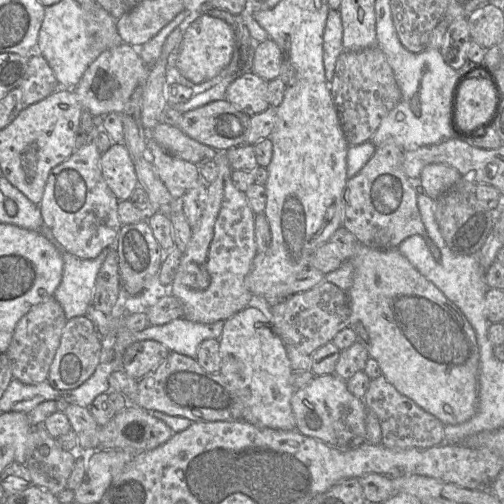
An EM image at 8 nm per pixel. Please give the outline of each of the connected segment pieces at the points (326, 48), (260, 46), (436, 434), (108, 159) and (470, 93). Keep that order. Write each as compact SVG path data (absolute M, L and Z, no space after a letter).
M330 10L323 33L323 64L328 82L333 78L337 59L344 52L342 37L343 27L340 12Z
M271 39L256 43L254 48L252 72L266 81L279 78L283 54Z
M383 375L371 380L363 401L367 410L373 411L379 420L383 446L391 449L425 449L444 442L445 425L413 400L398 392Z
M121 143L112 146L101 155L100 169L102 176L119 201L128 200L138 185L133 161L128 149Z
M469 78L455 94L454 129L469 134L483 126L492 113L495 93L489 80Z

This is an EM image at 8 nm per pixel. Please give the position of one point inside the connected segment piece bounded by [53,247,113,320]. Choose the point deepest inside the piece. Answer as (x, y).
(75, 292)

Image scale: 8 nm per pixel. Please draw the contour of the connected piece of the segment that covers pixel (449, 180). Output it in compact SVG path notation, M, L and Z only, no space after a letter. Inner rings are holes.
M432 163L423 168L419 178L424 193L435 200L460 180L462 175L448 164Z

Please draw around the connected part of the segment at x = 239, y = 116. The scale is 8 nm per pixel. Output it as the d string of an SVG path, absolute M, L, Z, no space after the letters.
M218 100L184 112L177 127L204 145L226 151L244 143L250 118L227 100Z

